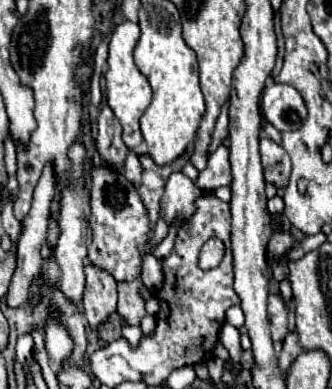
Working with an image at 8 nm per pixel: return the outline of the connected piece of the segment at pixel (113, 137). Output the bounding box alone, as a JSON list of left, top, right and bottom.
[96,105,128,171]

